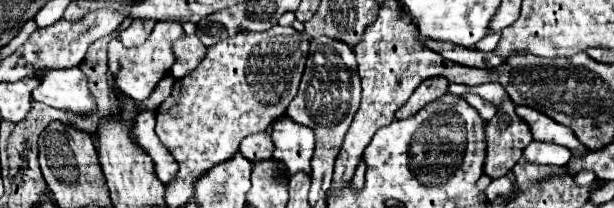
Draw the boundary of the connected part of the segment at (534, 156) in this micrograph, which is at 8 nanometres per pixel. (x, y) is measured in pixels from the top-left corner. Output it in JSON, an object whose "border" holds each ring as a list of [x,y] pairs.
{"border":[[[532,141],[524,149],[524,157],[534,163],[556,163],[562,165],[570,161],[570,151],[566,147],[554,145],[554,143],[544,143],[544,141]]]}

